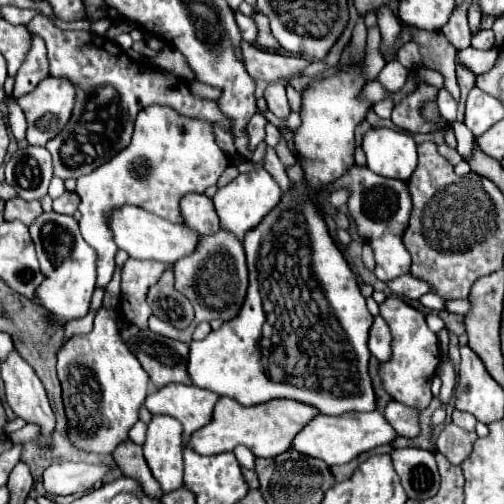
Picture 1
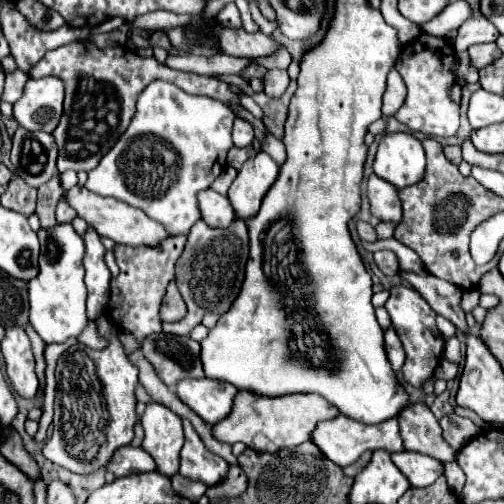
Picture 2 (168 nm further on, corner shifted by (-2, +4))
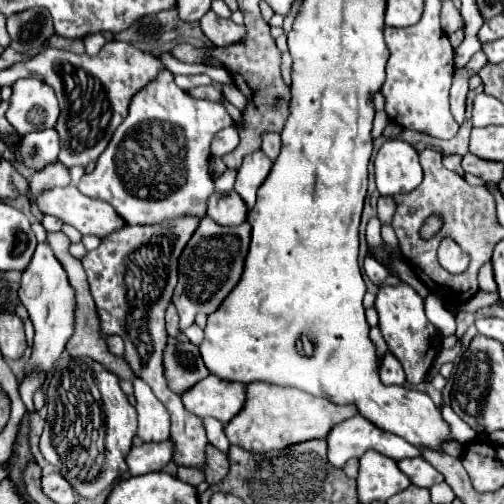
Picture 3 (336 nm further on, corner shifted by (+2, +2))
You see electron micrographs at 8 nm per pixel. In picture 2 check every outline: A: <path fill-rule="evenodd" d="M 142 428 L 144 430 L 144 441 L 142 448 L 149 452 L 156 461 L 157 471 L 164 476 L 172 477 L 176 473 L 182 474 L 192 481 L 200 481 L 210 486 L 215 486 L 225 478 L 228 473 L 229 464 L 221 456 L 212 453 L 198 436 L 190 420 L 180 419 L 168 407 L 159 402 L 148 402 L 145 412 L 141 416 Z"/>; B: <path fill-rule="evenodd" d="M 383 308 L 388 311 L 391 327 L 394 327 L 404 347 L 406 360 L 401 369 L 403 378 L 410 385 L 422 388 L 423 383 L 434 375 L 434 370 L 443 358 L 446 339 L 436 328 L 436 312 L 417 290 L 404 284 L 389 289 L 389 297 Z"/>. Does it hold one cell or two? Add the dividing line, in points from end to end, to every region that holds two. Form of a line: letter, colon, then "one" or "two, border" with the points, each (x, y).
A: two, border (183, 419), (182, 433), (184, 439), (179, 452), (179, 472)
B: one

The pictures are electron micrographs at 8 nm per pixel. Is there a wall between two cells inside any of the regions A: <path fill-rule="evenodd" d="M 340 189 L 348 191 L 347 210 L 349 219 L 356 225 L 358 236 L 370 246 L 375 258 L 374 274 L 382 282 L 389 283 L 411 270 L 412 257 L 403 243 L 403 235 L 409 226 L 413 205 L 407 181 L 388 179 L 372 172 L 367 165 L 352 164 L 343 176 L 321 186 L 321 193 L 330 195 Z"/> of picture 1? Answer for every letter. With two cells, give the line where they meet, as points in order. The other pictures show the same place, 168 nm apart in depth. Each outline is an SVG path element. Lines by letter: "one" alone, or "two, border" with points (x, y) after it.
A: one

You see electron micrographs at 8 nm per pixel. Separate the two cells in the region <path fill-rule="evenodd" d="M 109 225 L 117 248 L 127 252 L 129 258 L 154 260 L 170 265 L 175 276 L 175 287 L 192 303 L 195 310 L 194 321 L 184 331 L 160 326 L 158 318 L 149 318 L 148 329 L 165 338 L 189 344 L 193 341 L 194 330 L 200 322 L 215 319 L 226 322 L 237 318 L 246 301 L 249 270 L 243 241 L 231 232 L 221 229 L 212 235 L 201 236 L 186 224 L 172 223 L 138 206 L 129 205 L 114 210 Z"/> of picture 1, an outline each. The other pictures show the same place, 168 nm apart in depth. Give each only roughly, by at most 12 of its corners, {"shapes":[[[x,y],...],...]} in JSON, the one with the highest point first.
{"shapes":[[[138,206],[109,225],[129,258],[171,268],[194,254],[201,234]],[[222,229],[201,236],[172,269],[192,303],[184,331],[148,329],[189,344],[200,322],[237,318],[249,270],[243,241]]]}

